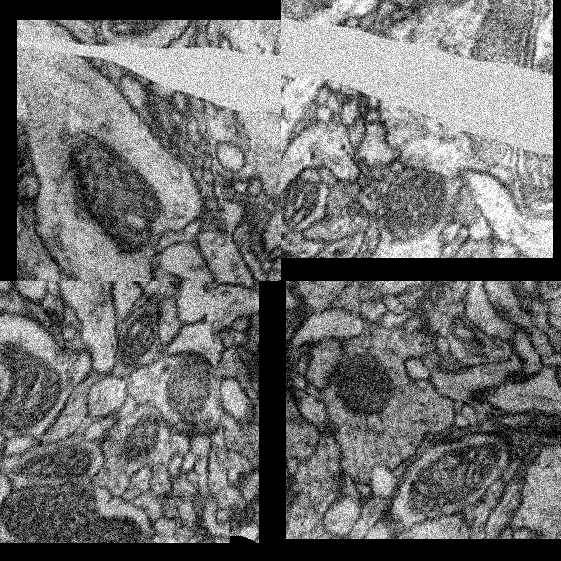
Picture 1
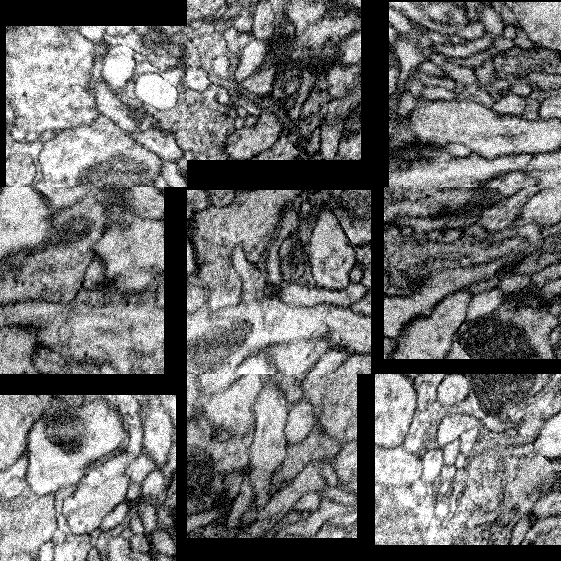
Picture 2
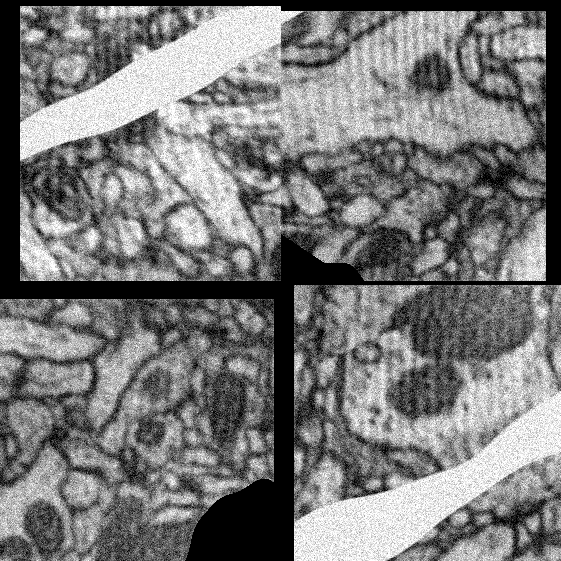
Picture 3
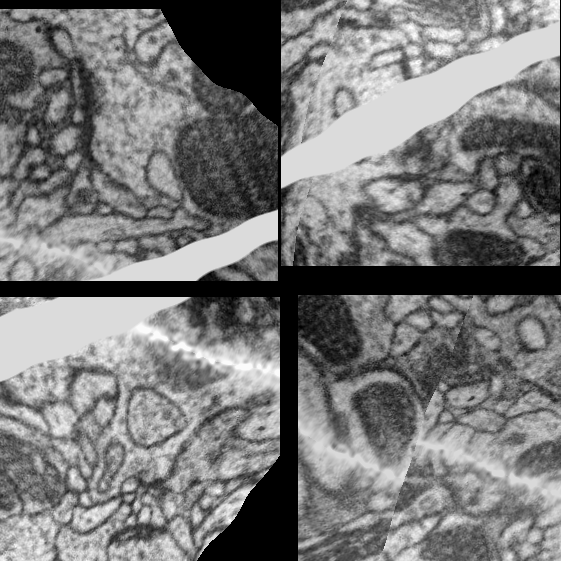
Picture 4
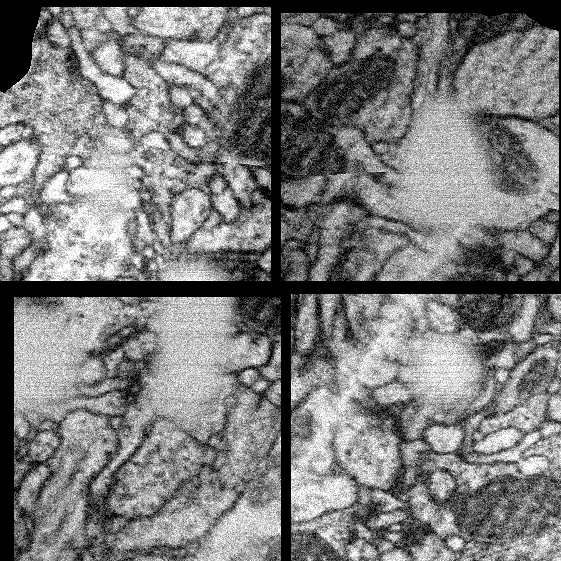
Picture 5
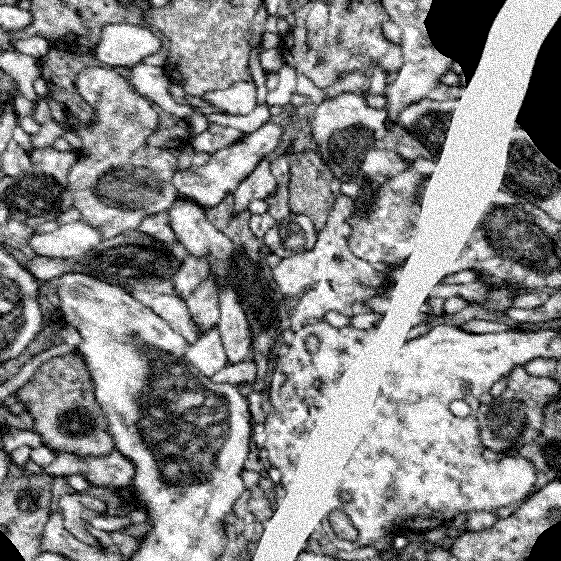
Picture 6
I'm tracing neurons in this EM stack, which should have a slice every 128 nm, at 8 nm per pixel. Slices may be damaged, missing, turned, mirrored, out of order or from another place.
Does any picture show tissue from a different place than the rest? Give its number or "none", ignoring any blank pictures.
4

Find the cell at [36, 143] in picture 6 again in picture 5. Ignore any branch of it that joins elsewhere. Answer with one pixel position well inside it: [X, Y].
[521, 329]

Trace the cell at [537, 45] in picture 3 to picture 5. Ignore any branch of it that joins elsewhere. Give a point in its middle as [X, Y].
[242, 181]

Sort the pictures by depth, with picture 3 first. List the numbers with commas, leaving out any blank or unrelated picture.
3, 1, 6, 5, 2

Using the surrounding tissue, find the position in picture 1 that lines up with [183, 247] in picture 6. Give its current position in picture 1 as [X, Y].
[180, 309]

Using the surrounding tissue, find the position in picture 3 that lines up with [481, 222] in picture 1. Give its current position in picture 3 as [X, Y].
[149, 21]

